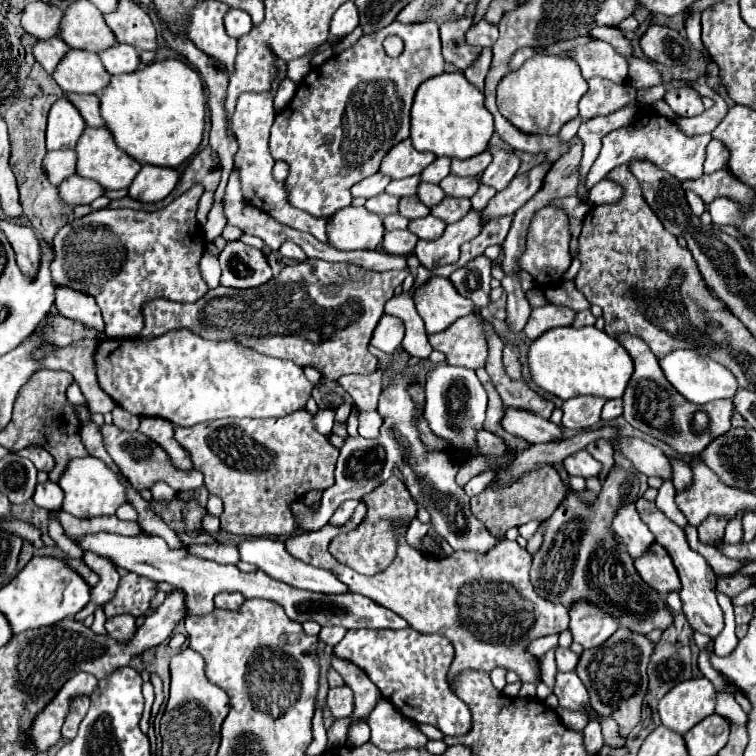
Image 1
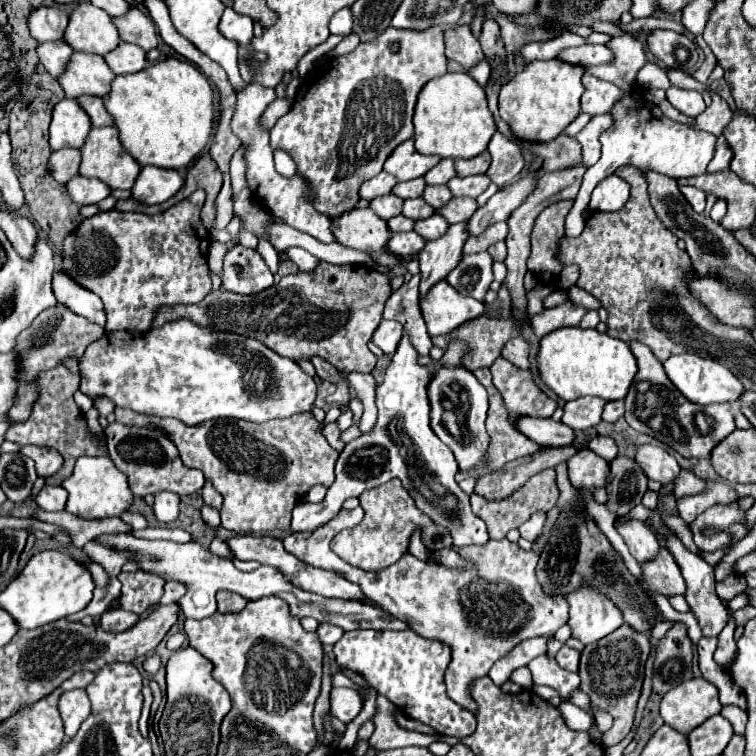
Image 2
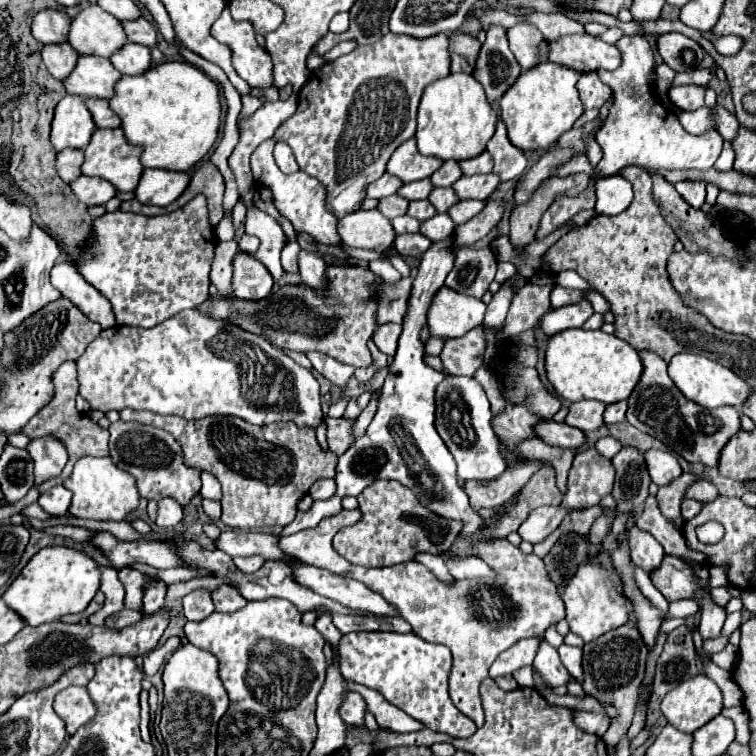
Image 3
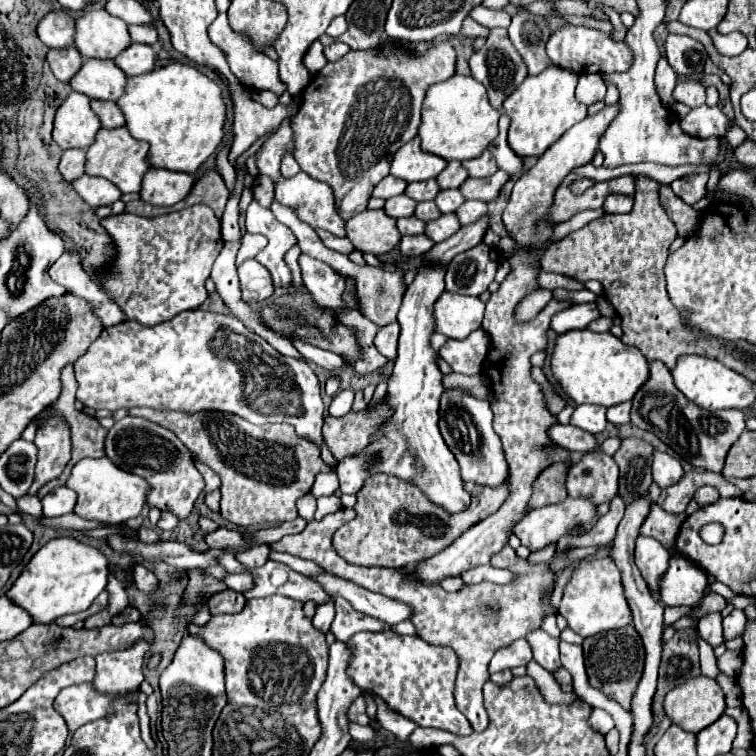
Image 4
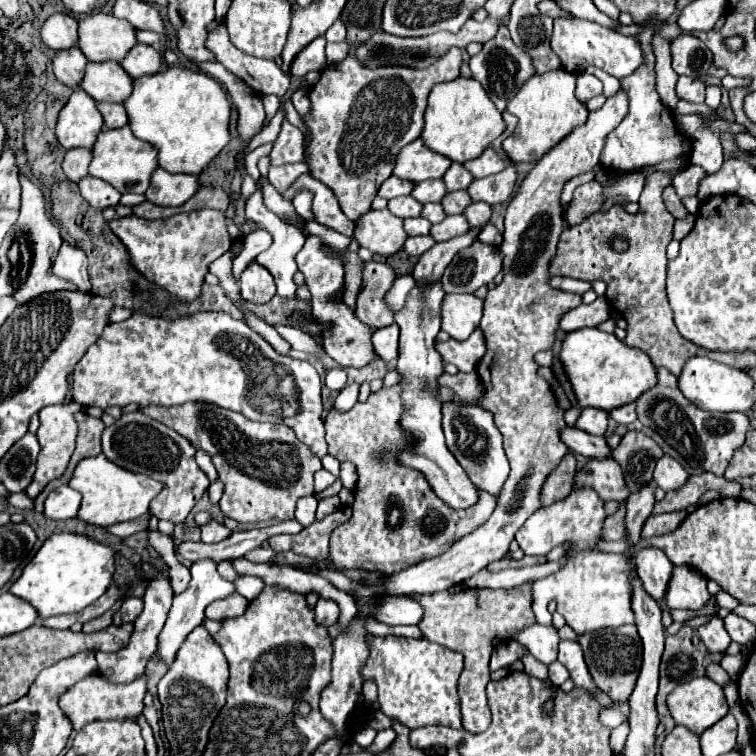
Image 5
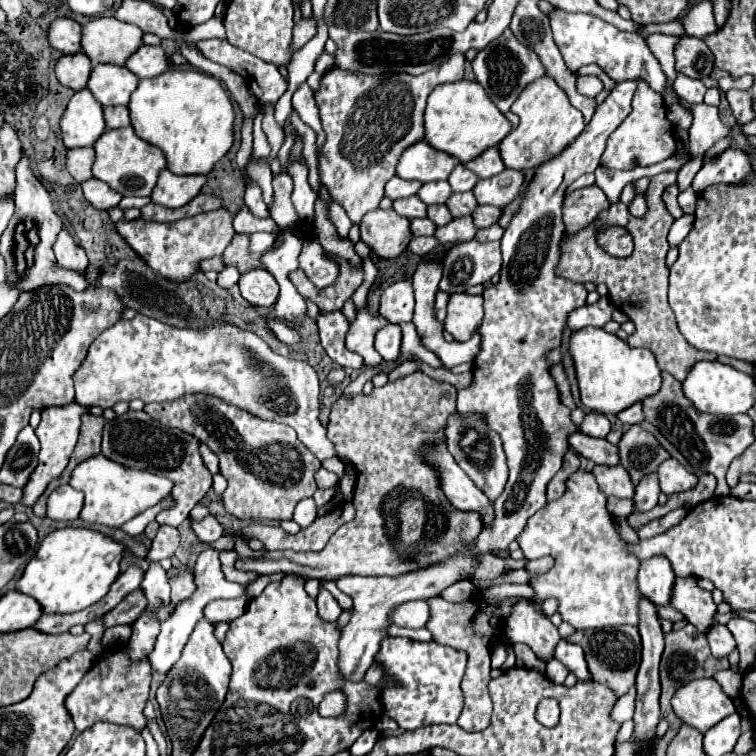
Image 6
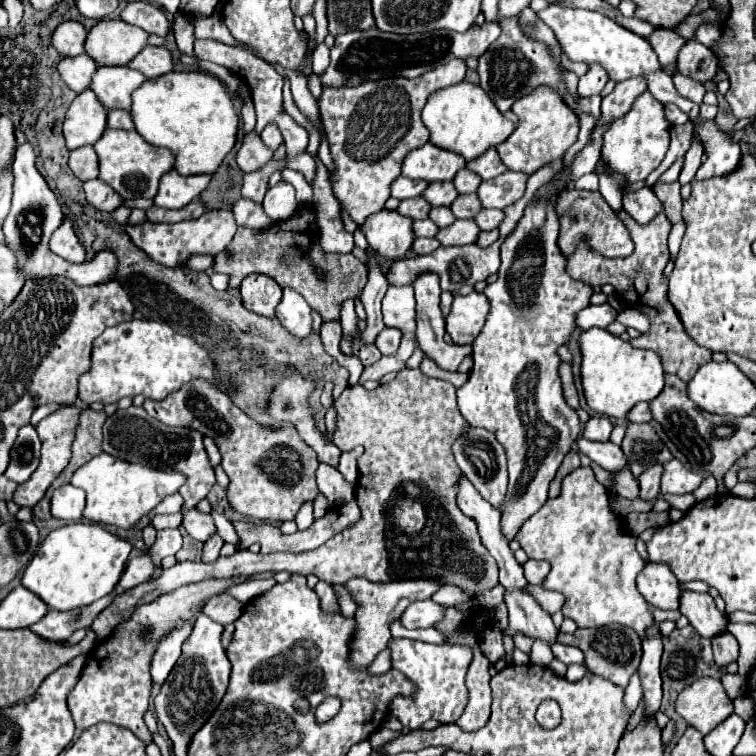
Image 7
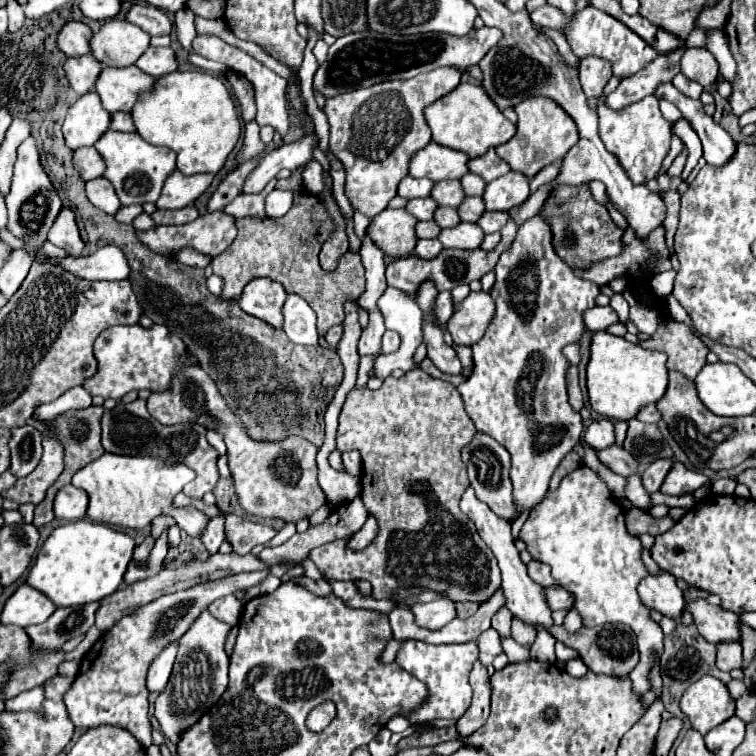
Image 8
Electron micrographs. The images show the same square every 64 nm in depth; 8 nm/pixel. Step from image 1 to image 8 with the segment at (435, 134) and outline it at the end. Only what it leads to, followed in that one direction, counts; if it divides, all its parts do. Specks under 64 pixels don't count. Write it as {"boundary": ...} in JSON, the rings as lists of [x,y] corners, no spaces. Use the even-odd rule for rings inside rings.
{"boundary":[[[460,84],[452,94],[440,98],[432,106],[426,108],[426,120],[432,128],[432,140],[452,150],[468,152],[470,158],[482,156],[488,148],[500,146],[508,142],[516,134],[516,126],[504,118],[504,114],[496,108],[490,96],[482,86],[476,84]]]}

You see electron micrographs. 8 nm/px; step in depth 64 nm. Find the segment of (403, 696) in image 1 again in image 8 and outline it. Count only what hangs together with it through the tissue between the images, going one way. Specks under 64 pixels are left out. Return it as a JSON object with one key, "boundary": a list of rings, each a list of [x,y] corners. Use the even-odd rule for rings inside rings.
{"boundary":[[[406,640],[404,646],[398,650],[396,662],[410,674],[414,674],[418,680],[426,682],[430,696],[424,702],[424,706],[420,706],[418,710],[414,710],[408,720],[412,724],[416,722],[428,722],[428,720],[450,720],[456,722],[466,710],[468,704],[472,702],[472,688],[468,684],[468,674],[474,666],[474,662],[478,660],[478,646],[476,642],[464,642],[464,644],[426,644],[426,642],[418,642],[418,640]]]}

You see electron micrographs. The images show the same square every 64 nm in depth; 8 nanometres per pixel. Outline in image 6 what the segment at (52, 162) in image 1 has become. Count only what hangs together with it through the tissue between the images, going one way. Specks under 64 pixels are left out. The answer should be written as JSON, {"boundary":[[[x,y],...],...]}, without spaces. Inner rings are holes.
{"boundary":[[[94,148],[68,150],[66,168],[78,182],[92,178],[92,164],[94,164]]]}

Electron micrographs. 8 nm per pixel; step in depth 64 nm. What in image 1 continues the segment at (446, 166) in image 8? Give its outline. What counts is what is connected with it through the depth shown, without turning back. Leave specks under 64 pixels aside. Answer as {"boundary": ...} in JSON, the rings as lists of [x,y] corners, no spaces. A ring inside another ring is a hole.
{"boundary":[[[402,140],[400,144],[396,144],[396,148],[386,154],[380,172],[390,176],[392,180],[400,180],[420,174],[428,164],[432,164],[432,160],[436,160],[432,152],[418,152],[414,150],[410,140]]]}

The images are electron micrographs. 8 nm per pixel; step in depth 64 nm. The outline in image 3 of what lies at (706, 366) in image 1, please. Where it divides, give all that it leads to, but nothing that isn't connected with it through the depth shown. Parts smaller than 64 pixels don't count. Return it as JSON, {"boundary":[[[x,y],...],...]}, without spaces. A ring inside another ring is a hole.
{"boundary":[[[676,354],[672,362],[668,364],[668,374],[678,386],[678,390],[692,402],[704,406],[704,408],[718,408],[718,406],[742,406],[748,396],[752,394],[752,388],[740,380],[732,370],[726,366],[698,354]]]}

